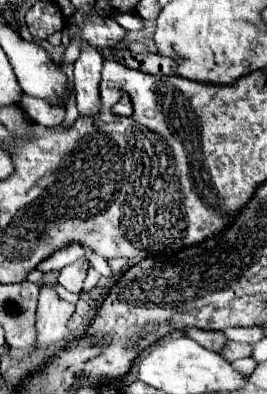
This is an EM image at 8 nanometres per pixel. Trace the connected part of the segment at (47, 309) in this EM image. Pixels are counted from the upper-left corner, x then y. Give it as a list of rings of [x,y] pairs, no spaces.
[[[41,285],[39,291],[39,307],[37,307],[37,343],[35,347],[49,347],[53,345],[55,349],[61,349],[67,341],[69,341],[69,329],[67,329],[67,321],[73,315],[75,305],[67,303],[65,299],[57,297],[53,285]]]

